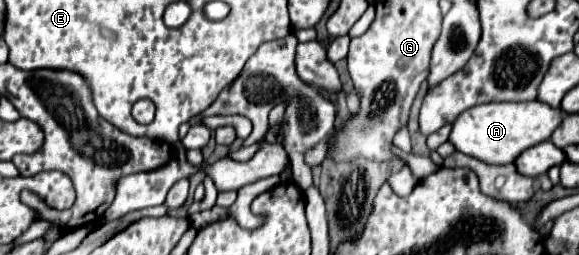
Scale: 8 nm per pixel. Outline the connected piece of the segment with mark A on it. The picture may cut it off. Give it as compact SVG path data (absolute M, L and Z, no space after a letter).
M539 100L479 104L467 108L465 112L461 112L461 116L457 116L449 142L455 146L457 152L469 154L487 164L511 164L523 150L549 140L553 130L561 124L561 118L561 110L555 110Z

